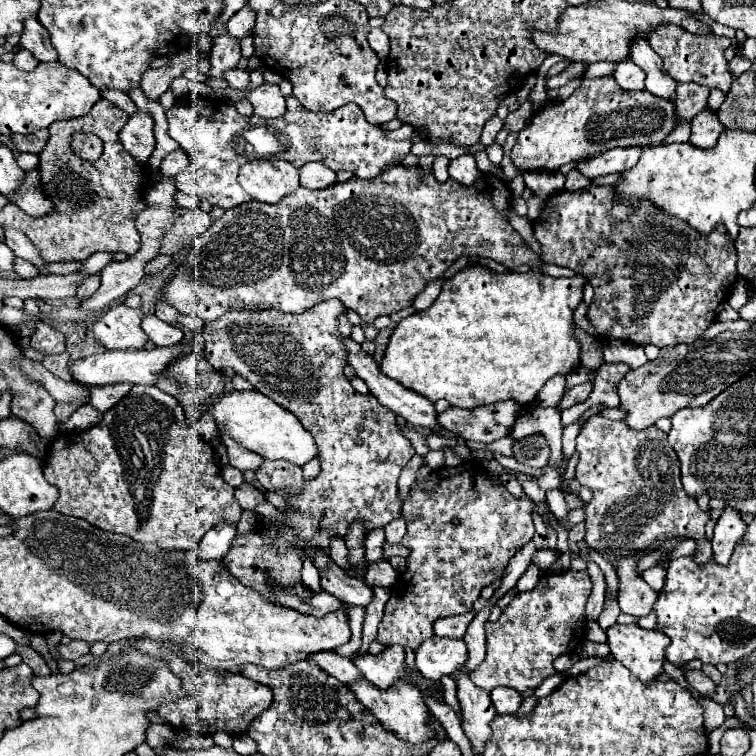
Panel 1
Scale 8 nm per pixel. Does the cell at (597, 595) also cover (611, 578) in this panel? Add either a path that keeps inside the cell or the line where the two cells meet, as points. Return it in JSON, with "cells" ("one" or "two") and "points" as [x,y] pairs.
{"cells":"two","points":[[587,557],[591,558],[594,562],[596,562],[598,566],[601,568],[602,572],[604,572],[604,576],[606,577],[607,591]]}

